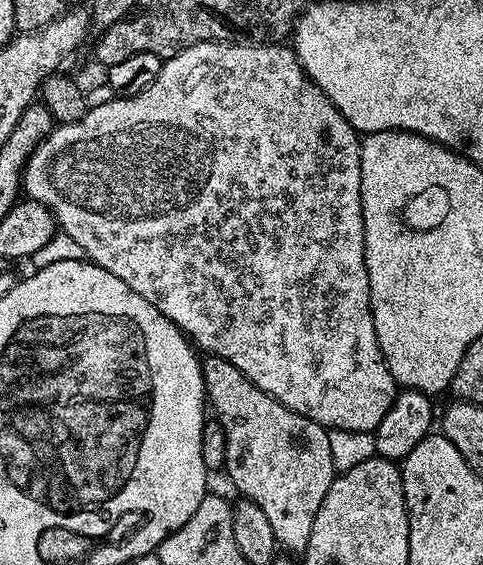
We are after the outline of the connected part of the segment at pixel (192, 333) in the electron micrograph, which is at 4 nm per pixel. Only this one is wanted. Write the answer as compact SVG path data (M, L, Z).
M198 41L192 47L180 51L174 57L165 58L160 67L160 75L144 91L140 91L134 97L115 97L113 101L104 103L100 107L92 107L86 110L86 114L78 122L68 123L67 125L55 124L50 133L32 151L32 155L26 160L26 168L22 171L21 188L25 196L31 201L47 205L50 212L54 215L57 228L62 229L83 249L85 256L93 261L95 265L104 267L104 271L112 271L136 295L144 295L160 315L164 315L171 321L177 329L182 330L187 338L199 350L207 349L207 354L224 359L232 363L245 375L252 384L260 387L272 399L279 401L284 407L288 407L292 412L304 415L316 423L320 423L328 431L342 430L344 432L366 432L373 434L374 428L384 419L388 410L394 407L394 401L398 398L400 386L390 374L390 369L386 366L386 360L382 358L382 352L378 346L378 340L374 334L374 316L370 310L370 284L368 283L368 271L366 270L366 260L364 259L364 219L362 218L362 200L360 199L360 147L362 142L359 134L354 132L354 128L340 115L340 111L316 87L316 83L307 77L302 69L298 56L295 55L293 48L287 47L282 43L231 43L229 41Z

